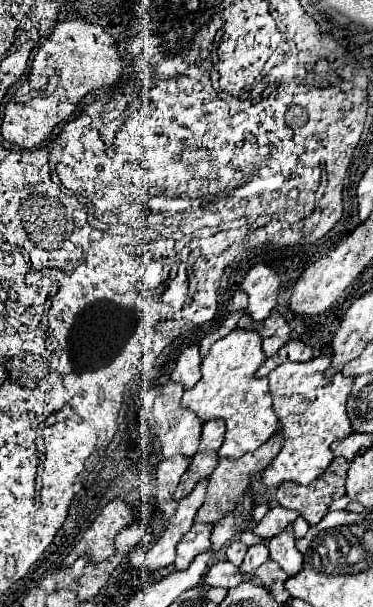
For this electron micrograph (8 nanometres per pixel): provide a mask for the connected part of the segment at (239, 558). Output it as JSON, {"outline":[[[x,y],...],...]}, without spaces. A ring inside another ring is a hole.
{"outline":[[[235,540],[235,542],[231,542],[231,546],[227,548],[227,560],[229,562],[233,562],[235,566],[241,566],[241,562],[243,562],[243,558],[245,558],[245,554],[247,554],[247,546],[243,544],[243,542],[239,542],[239,540]]]}

